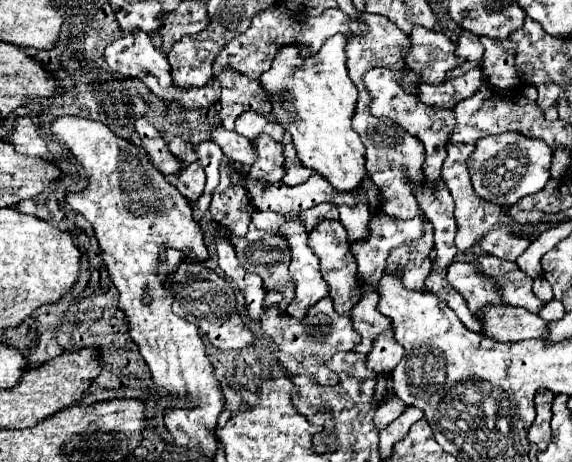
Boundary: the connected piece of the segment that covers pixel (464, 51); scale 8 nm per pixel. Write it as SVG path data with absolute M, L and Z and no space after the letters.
M460 31L460 39L458 39L458 47L456 47L456 55L460 55L466 61L480 61L484 55L484 47L478 41L476 35L468 33L468 31Z

